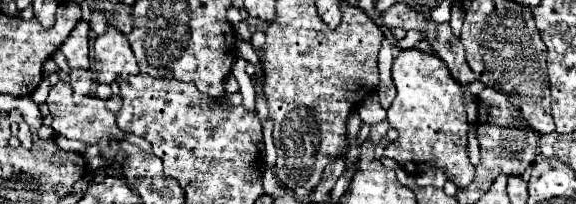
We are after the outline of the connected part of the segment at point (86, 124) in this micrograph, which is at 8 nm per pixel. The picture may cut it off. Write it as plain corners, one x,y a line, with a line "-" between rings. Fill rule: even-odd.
59,81
57,85
51,87
49,91
49,97
47,97
47,105
49,105
49,111
53,115
53,123
51,123
52,129
55,129
55,133
61,133
65,135
67,139
79,139
87,145
97,145
101,155
107,159
107,161
115,161
115,163
121,163
123,155
121,153
113,153
107,145
107,137
125,137
125,133
117,127
115,123
115,115
105,107
103,99
99,97
91,97
91,95
85,95
85,101
81,103
75,103
73,99
73,93
71,93
71,85
69,83
63,83

